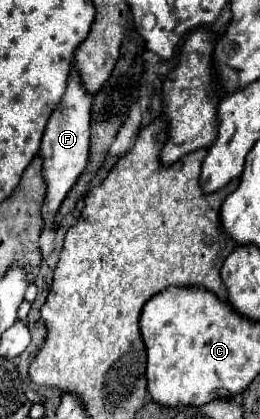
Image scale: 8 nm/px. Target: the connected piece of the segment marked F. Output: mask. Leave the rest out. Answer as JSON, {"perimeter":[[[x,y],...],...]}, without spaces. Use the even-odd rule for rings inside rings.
{"perimeter":[[[72,71],[68,79],[68,87],[64,93],[64,99],[60,107],[56,107],[54,115],[50,117],[44,137],[42,137],[42,147],[40,147],[40,157],[42,157],[42,177],[46,181],[46,197],[40,209],[42,215],[42,231],[54,229],[54,217],[56,211],[60,209],[60,203],[64,201],[66,193],[70,187],[76,183],[80,173],[86,167],[88,161],[88,139],[90,139],[90,103],[92,97],[84,91],[84,87],[78,81],[76,71]]]}

